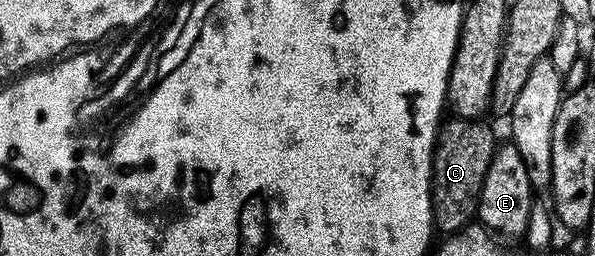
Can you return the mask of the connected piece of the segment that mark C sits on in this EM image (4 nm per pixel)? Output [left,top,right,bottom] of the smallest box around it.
[431,116,497,235]

